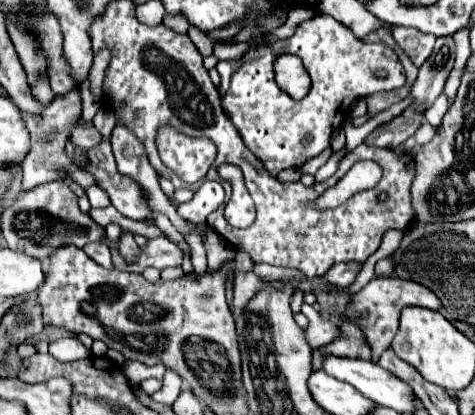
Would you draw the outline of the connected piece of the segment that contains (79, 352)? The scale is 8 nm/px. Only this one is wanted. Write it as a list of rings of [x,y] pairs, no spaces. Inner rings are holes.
[[[76,337],[58,339],[58,341],[50,343],[50,353],[58,361],[76,361],[76,359],[82,359],[82,357],[90,355],[90,351],[84,347],[84,343],[78,341]]]

